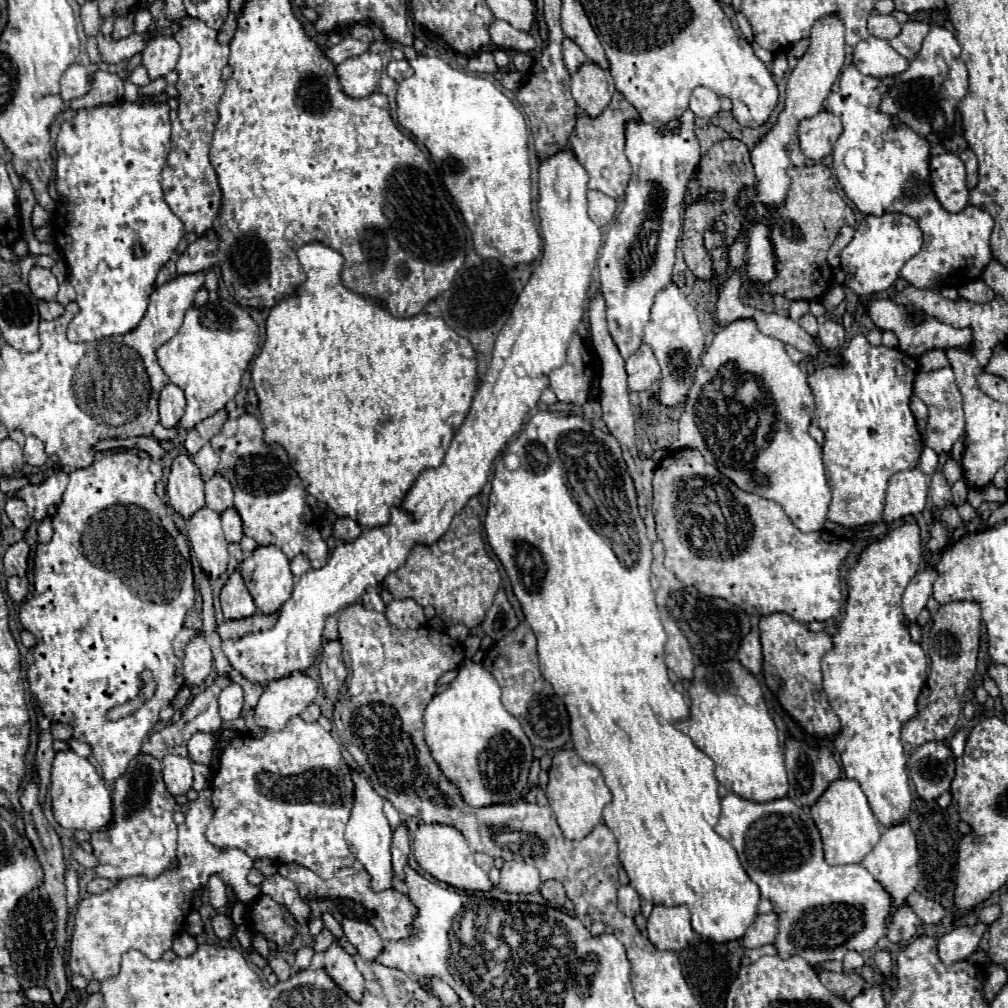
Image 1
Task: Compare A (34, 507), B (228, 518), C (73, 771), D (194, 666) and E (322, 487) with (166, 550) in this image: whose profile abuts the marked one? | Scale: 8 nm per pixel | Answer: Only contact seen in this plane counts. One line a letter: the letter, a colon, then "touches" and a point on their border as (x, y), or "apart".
A: touches (64, 490)
B: apart
C: touches (106, 783)
D: touches (183, 672)
E: apart

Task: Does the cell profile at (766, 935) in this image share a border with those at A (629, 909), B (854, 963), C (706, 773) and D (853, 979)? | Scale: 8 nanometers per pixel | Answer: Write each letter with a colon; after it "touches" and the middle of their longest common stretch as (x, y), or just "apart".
A: apart
B: apart
C: touches (749, 926)
D: apart

